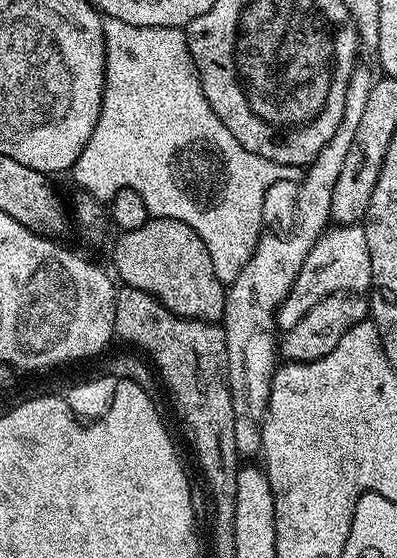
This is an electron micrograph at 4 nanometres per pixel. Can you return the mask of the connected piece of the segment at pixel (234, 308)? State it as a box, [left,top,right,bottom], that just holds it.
[222,66,374,458]

